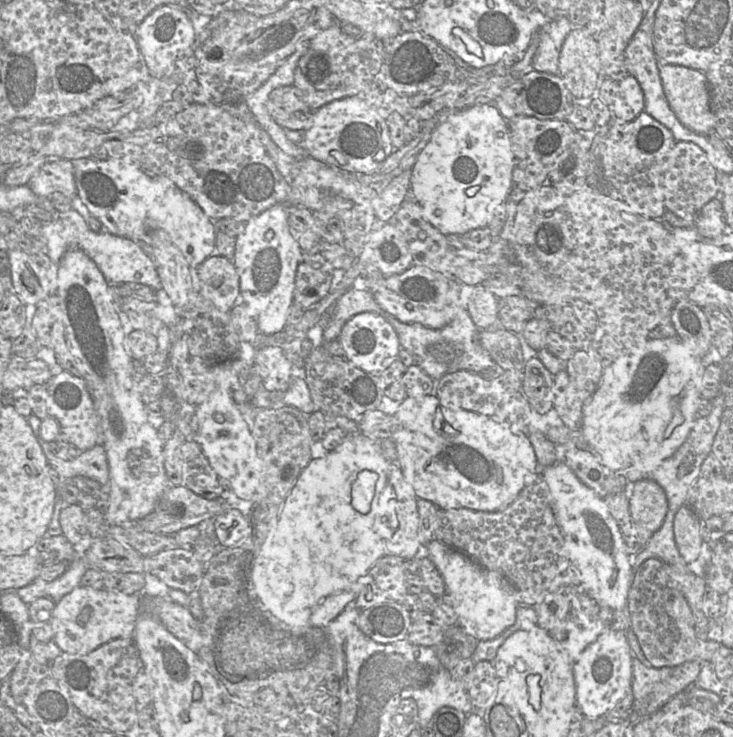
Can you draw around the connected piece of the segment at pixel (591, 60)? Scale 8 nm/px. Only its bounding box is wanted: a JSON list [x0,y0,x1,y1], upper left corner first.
[557,30,600,100]

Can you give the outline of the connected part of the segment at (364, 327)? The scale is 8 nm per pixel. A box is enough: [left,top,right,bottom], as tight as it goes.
[337,312,401,374]

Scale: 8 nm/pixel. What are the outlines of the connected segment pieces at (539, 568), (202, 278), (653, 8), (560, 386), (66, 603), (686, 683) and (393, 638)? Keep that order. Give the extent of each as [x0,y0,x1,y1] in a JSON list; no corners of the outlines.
[[434,469,614,661],[191,254,240,312],[628,1,695,143],[554,369,583,430],[53,586,141,655],[631,656,703,709],[358,602,412,644]]

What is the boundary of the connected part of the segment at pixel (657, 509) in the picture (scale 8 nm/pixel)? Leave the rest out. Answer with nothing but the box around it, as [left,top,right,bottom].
[630,479,668,544]

